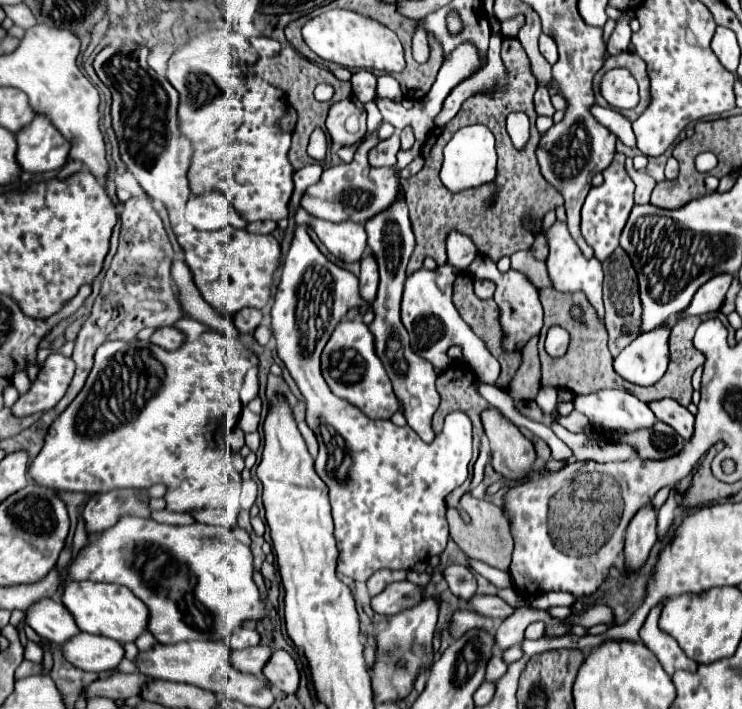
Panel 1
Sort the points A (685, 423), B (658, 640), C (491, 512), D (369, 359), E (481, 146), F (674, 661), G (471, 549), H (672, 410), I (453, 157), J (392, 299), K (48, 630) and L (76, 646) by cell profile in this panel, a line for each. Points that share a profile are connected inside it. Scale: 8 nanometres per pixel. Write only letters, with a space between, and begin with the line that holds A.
A H
B F
C G
D
E I
J
K
L

